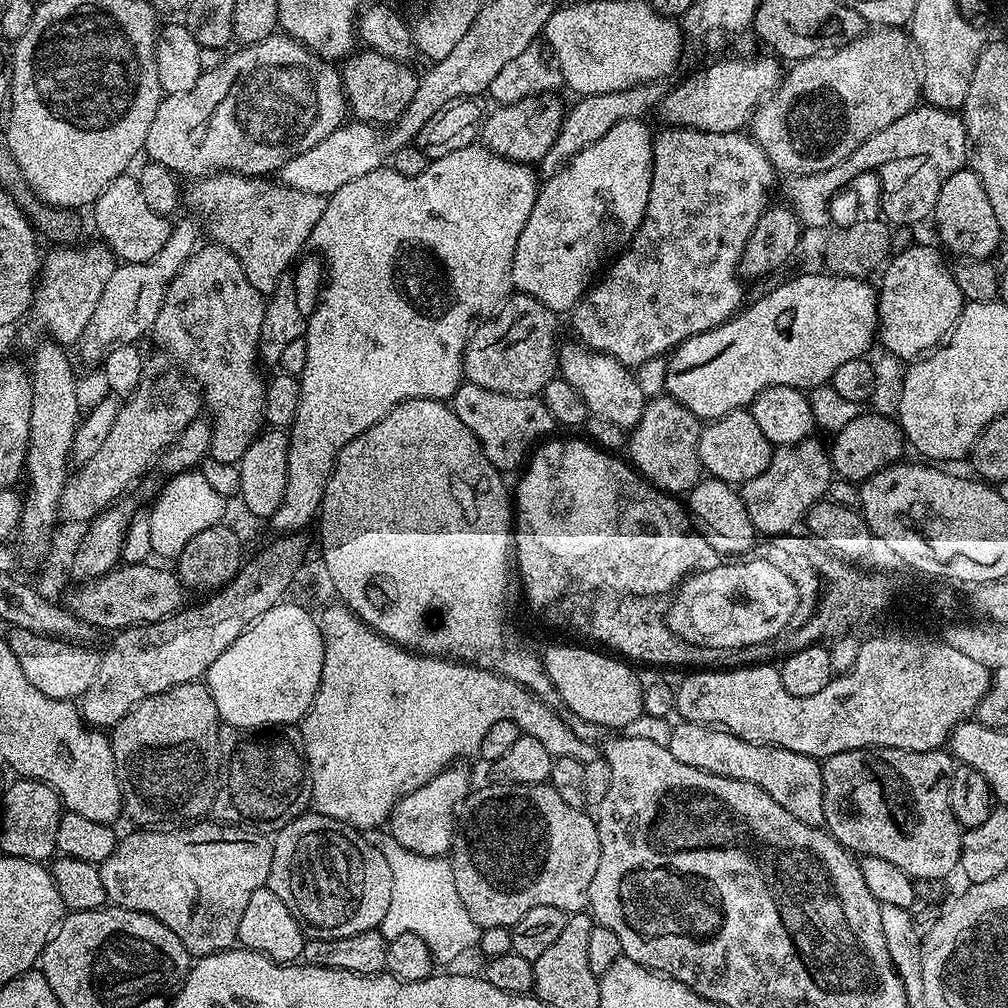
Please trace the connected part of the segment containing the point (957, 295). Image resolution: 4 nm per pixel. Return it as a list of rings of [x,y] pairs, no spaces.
[[[915,242],[901,247],[900,253],[897,251],[887,261],[883,269],[884,277],[881,278],[880,284],[878,283],[879,343],[884,343],[894,355],[901,356],[902,359],[908,360],[907,362],[915,361],[921,354],[935,349],[956,327],[956,320],[962,314],[966,303],[955,281],[953,269],[950,266],[948,268],[947,262],[944,261],[945,253],[939,247],[936,248],[931,248],[928,244],[915,244]]]

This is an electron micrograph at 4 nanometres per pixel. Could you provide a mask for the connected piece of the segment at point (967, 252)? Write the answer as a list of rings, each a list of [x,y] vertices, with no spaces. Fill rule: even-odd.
[[[961,170],[950,174],[950,178],[942,182],[942,190],[938,190],[935,220],[936,232],[941,240],[939,243],[949,253],[952,251],[954,255],[960,256],[958,258],[961,261],[987,261],[1001,247],[1002,235],[998,226],[998,218],[994,218],[990,198],[986,198],[986,190],[977,172]]]

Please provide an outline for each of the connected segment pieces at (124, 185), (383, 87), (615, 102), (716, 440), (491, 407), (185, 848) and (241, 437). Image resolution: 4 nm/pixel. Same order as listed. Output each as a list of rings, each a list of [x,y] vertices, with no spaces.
[[[132,174],[114,178],[110,182],[110,186],[106,186],[106,190],[102,190],[102,194],[96,199],[94,211],[96,211],[96,228],[100,231],[101,236],[99,239],[103,241],[114,257],[119,258],[126,264],[146,262],[150,258],[154,258],[154,254],[158,254],[158,250],[162,250],[162,246],[166,246],[166,238],[170,238],[172,233],[172,224],[169,217],[160,215],[146,206],[146,201],[139,192],[137,177]]]
[[[363,51],[349,55],[343,61],[345,64],[342,64],[347,107],[350,109],[351,115],[353,112],[356,115],[353,117],[360,122],[373,122],[378,126],[394,122],[410,104],[410,98],[414,98],[418,72],[407,68],[409,66],[407,63],[389,60],[381,52]]]
[[[636,84],[626,90],[618,90],[610,94],[594,94],[593,96],[581,96],[575,102],[573,108],[569,107],[564,114],[564,121],[560,124],[558,138],[554,138],[554,146],[546,150],[544,159],[539,161],[538,172],[541,177],[552,176],[568,161],[573,160],[580,151],[602,138],[606,130],[618,126],[623,120],[638,120],[647,117],[647,112],[659,105],[662,96],[655,92],[652,84]]]
[[[744,408],[719,416],[717,420],[707,421],[700,430],[698,454],[701,469],[711,479],[733,486],[742,486],[750,482],[750,478],[758,478],[758,474],[770,466],[773,451],[774,446],[766,434],[762,434],[758,422],[754,422],[751,411]]]
[[[464,382],[451,396],[450,407],[462,422],[466,422],[466,426],[470,426],[486,458],[490,458],[493,466],[504,474],[508,474],[511,468],[519,469],[529,459],[534,445],[543,441],[551,433],[548,431],[554,428],[550,410],[546,410],[540,396],[511,396]]]
[[[188,822],[167,830],[132,830],[99,865],[102,886],[115,907],[149,912],[178,934],[189,957],[226,952],[237,943],[238,922],[254,890],[268,883],[272,840],[249,827]]]
[[[208,242],[205,248],[197,247],[168,283],[151,330],[181,365],[176,364],[200,383],[202,404],[212,425],[208,456],[218,462],[239,465],[265,423],[266,380],[256,373],[265,303],[262,293],[250,286],[238,258],[220,244]]]

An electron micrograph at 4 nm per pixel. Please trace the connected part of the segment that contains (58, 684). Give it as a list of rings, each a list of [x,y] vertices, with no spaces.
[[[16,628],[10,636],[14,650],[14,658],[18,658],[18,666],[22,666],[22,674],[42,694],[55,700],[75,701],[84,695],[84,691],[94,682],[94,674],[98,674],[101,653],[91,652],[83,648],[83,643],[59,639],[55,636],[45,636],[42,633],[32,633],[30,630]]]

